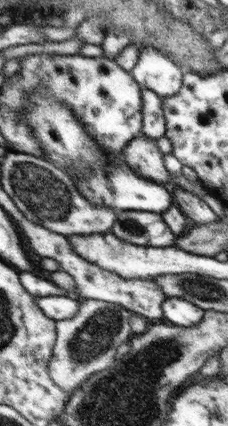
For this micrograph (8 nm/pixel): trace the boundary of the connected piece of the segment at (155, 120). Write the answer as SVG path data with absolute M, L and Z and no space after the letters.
M141 90L142 134L157 141L166 133L166 120L162 109L162 98L151 90Z

